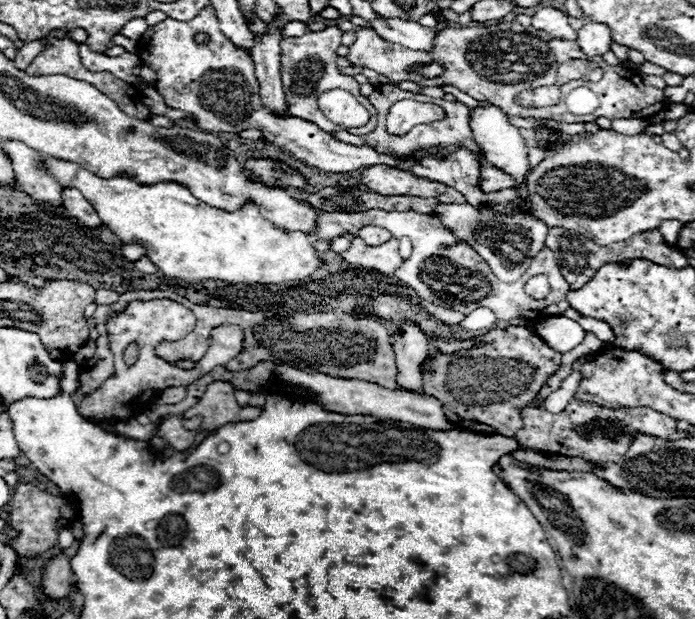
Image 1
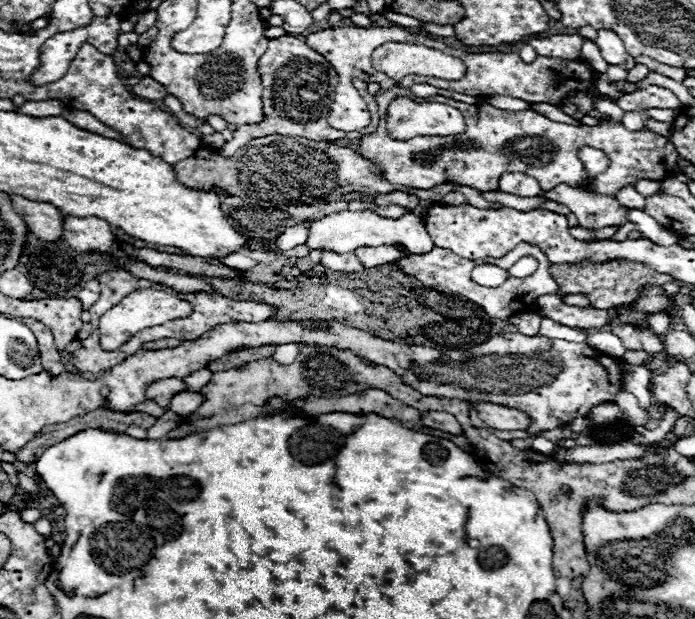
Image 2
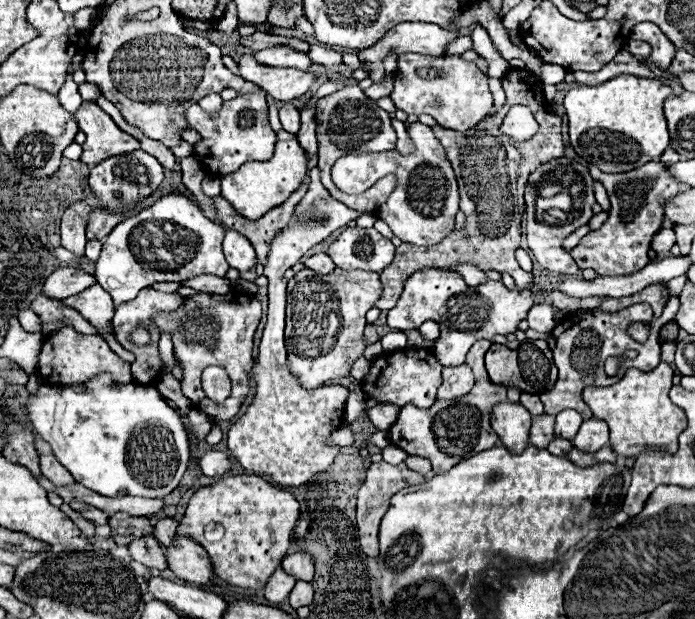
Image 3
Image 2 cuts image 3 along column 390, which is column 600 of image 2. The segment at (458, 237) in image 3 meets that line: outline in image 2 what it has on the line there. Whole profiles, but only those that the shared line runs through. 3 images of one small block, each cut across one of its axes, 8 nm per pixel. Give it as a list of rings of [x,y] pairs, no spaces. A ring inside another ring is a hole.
[[[608,260],[604,264],[552,264],[550,266],[550,276],[558,282],[562,294],[584,294],[596,308],[610,308],[610,306],[620,306],[632,302],[636,298],[638,290],[646,284],[662,286],[666,282],[672,282],[672,276],[668,274],[658,274],[652,272],[644,264],[628,264],[626,260]]]

